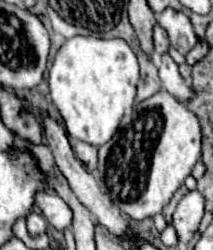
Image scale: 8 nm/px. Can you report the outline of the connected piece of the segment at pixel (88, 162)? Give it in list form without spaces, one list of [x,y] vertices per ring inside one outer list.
[[[78,141],[78,143],[74,143],[72,151],[86,165],[86,169],[90,169],[90,171],[96,169],[96,153],[98,153],[96,147],[92,147],[92,145],[84,143],[84,141]]]

